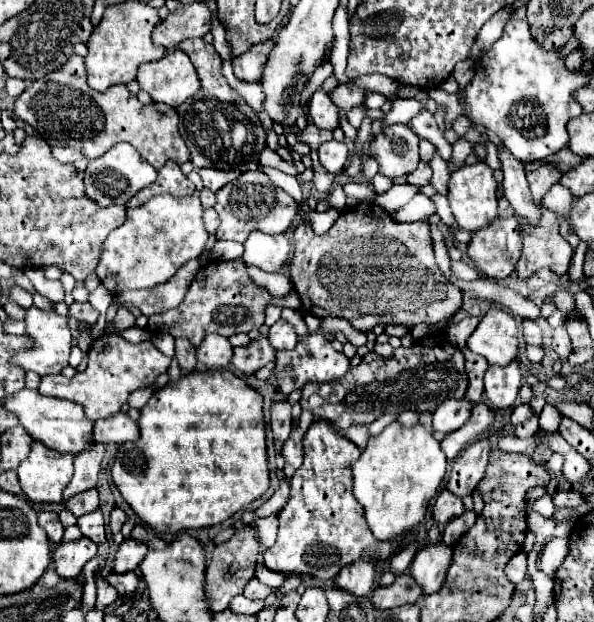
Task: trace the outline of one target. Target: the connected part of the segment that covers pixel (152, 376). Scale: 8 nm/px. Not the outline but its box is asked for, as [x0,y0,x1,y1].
[38,334,170,422]

